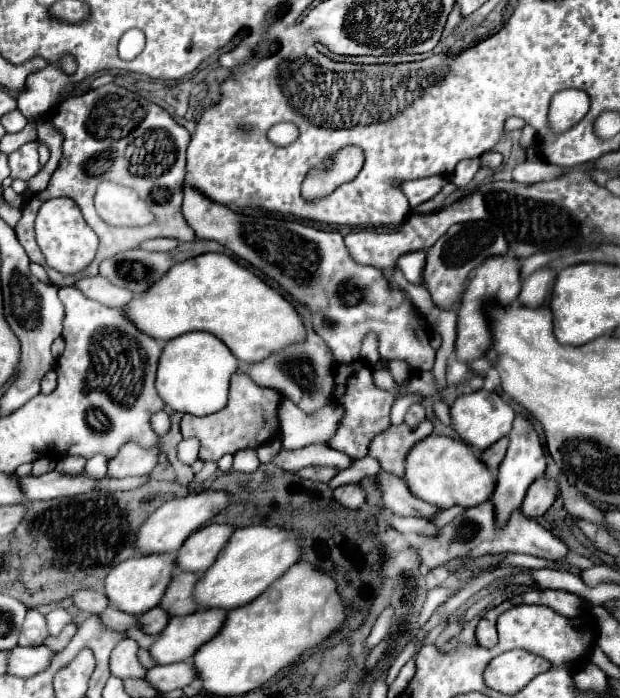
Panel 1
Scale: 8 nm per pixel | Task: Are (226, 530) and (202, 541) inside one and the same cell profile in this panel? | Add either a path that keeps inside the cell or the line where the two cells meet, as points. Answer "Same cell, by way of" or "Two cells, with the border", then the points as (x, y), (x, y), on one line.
Same cell, by way of (212, 531)

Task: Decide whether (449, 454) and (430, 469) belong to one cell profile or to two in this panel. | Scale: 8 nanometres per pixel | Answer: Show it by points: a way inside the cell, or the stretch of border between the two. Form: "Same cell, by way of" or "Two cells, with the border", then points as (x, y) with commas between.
Same cell, by way of (439, 463)

